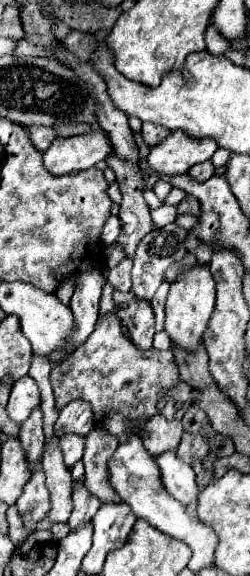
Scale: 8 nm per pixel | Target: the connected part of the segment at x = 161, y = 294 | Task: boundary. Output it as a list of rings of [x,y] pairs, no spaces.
[[[164,280],[160,284],[160,288],[156,290],[154,298],[150,300],[152,302],[152,308],[154,308],[154,314],[156,314],[156,330],[164,330],[164,302],[166,302],[168,288],[170,288],[170,284]]]

